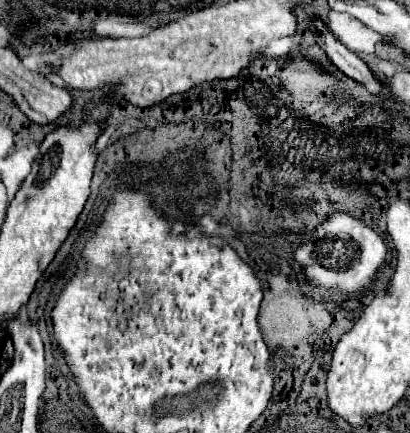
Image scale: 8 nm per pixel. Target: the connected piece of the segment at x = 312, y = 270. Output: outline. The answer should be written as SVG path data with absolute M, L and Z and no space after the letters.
M333 213L327 223L307 235L305 243L297 247L295 261L303 267L305 277L311 283L325 289L337 287L341 291L355 293L373 281L375 273L385 261L385 255L387 249L381 235L377 235L371 227L367 227L363 221L355 219L349 213Z

